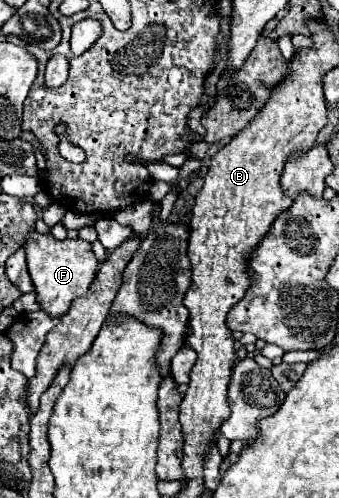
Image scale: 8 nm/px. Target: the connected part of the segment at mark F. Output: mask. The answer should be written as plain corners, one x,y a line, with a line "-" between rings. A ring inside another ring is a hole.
30,232
24,242
28,272
32,276
38,304
44,312
50,312
50,316
62,316
68,312
74,298
80,298
88,292
88,286
94,280
98,260
94,256
92,244
82,238
64,238
56,240
52,234
40,234

